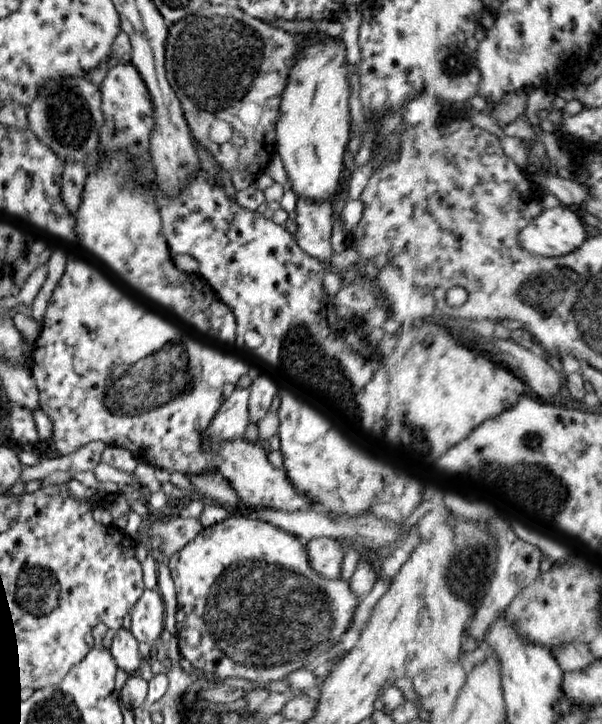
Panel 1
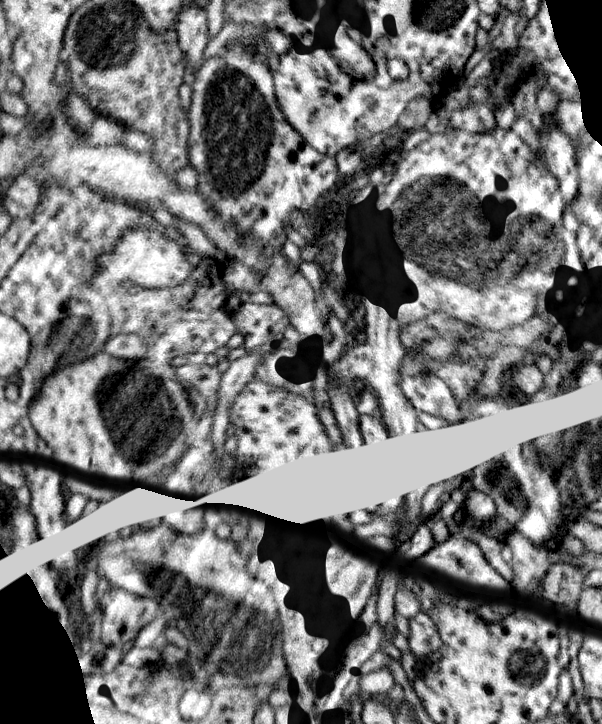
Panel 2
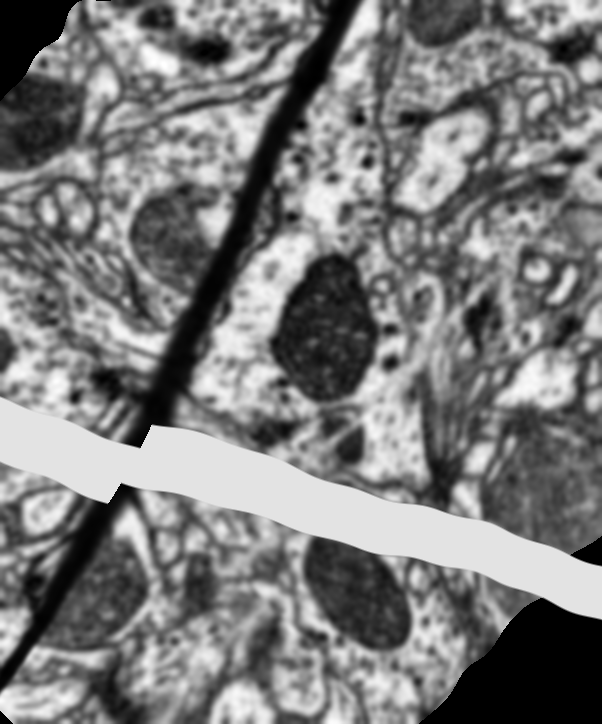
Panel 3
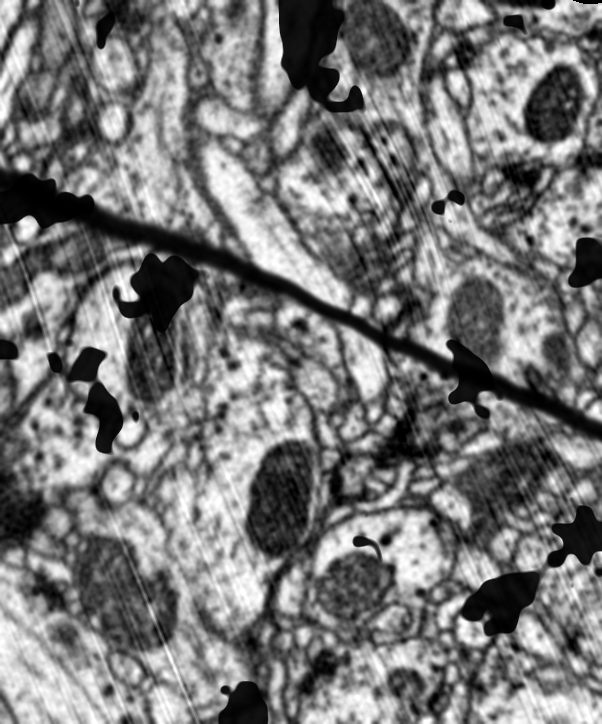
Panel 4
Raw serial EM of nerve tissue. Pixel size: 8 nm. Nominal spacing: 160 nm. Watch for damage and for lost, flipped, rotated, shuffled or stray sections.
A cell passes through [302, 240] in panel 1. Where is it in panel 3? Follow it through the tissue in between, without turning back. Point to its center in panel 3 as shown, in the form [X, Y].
[401, 230]

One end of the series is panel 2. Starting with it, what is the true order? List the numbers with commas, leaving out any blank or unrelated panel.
2, 4, 1, 3

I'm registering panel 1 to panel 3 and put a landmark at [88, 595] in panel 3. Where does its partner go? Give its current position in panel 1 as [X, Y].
[287, 620]

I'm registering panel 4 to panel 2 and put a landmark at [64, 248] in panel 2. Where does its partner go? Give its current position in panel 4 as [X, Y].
[135, 200]

